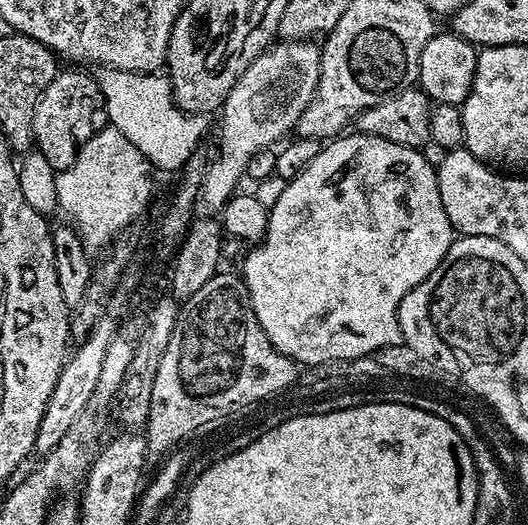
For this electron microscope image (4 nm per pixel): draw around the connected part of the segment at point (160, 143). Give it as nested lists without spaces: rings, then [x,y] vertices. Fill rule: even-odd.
[[[96,67],[93,75],[102,90],[108,123],[123,133],[123,136],[131,141],[131,144],[134,144],[139,152],[143,153],[144,158],[154,169],[159,168],[167,172],[180,171],[187,159],[201,144],[200,140],[209,128],[210,115],[186,114],[174,104],[170,82],[166,75],[157,72],[135,73],[132,70],[121,70],[113,67]]]

